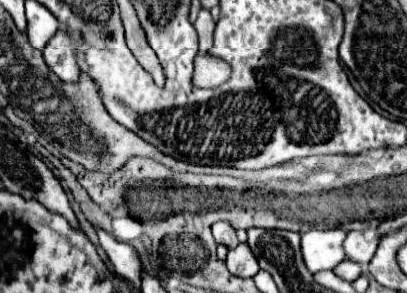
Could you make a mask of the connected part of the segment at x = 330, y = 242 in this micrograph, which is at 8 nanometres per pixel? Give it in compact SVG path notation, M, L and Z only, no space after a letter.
M309 230L301 234L301 254L309 272L331 270L335 264L345 260L341 248L345 240L345 230Z

